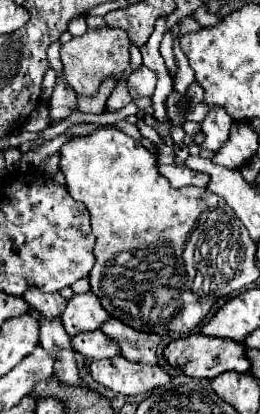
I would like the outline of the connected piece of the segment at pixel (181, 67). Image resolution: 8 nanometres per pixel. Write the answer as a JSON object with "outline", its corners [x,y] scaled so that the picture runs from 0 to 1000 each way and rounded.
{"outline":[[[685,99],[669,104],[669,133],[677,133],[677,147],[685,147],[685,181],[677,181],[677,196],[669,196],[669,215],[692,220],[692,225],[715,225],[715,215],[746,200],[746,171],[723,162],[715,133],[700,128]]]}

